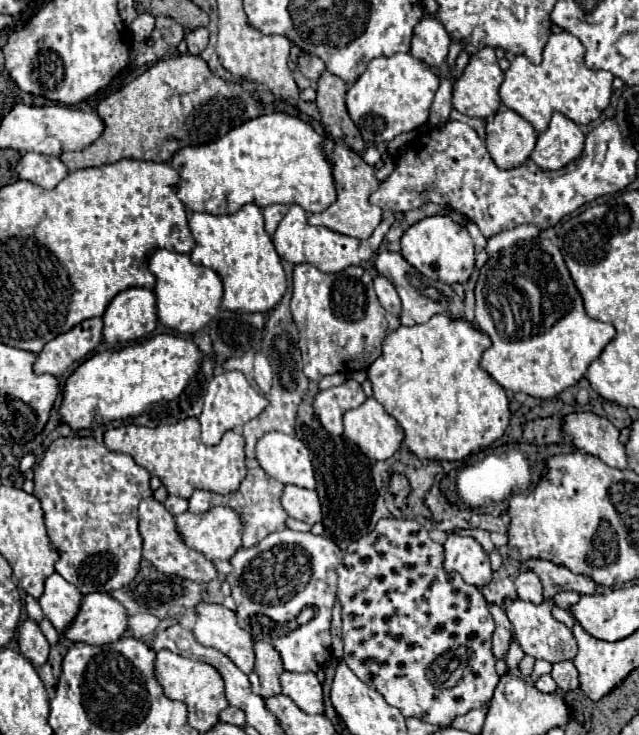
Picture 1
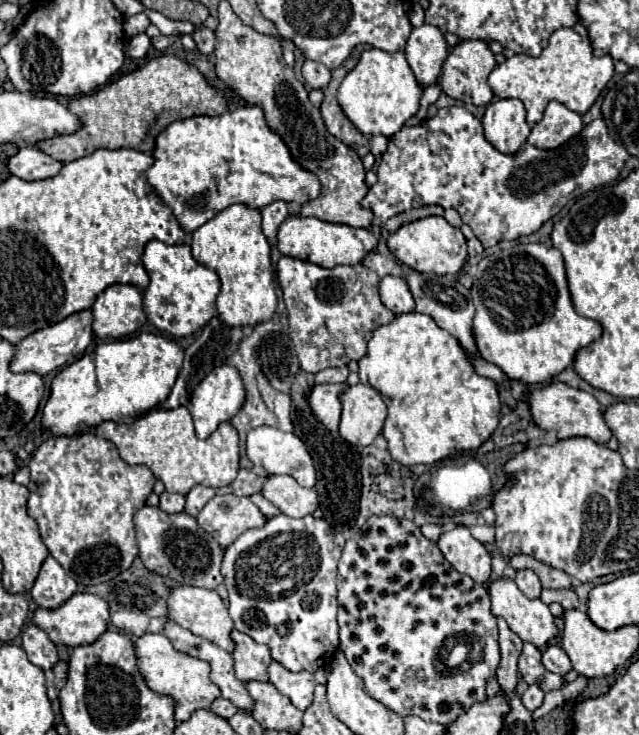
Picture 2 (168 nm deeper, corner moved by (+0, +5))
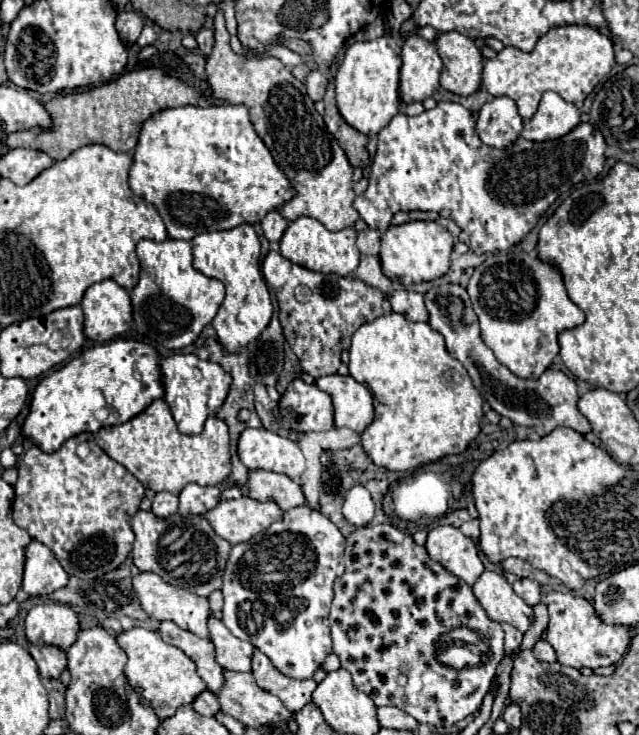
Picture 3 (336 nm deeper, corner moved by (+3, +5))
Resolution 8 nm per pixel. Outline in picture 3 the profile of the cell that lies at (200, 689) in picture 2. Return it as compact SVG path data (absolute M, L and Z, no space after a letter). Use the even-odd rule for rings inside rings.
M132 627L116 635L116 643L128 655L124 673L126 673L130 687L140 693L142 701L146 701L160 719L172 717L180 705L192 703L194 697L206 689L206 683L196 673L194 661L178 647L164 643L156 631Z

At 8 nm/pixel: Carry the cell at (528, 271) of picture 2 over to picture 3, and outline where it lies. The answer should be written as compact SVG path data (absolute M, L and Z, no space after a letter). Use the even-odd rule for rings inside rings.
M502 251L488 255L468 281L468 295L480 321L482 341L514 375L540 377L558 355L558 333L580 325L586 317L566 293L560 271L528 253Z

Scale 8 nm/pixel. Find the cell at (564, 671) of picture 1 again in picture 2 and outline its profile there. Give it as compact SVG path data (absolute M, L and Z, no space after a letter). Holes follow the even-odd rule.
M547 647L543 653L543 665L557 675L567 675L573 669L567 653L561 647Z

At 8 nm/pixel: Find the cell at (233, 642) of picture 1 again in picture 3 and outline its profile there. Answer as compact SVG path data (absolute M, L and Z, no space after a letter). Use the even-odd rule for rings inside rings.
M136 573L132 577L132 589L134 589L134 595L138 597L138 603L142 605L142 609L158 619L158 621L174 621L178 627L182 629L188 629L192 633L196 633L198 637L204 637L204 639L210 639L210 633L208 633L208 617L210 617L210 607L208 607L208 599L204 597L198 597L186 589L180 589L180 587L172 587L170 583L164 583L162 577L158 577L156 573Z

